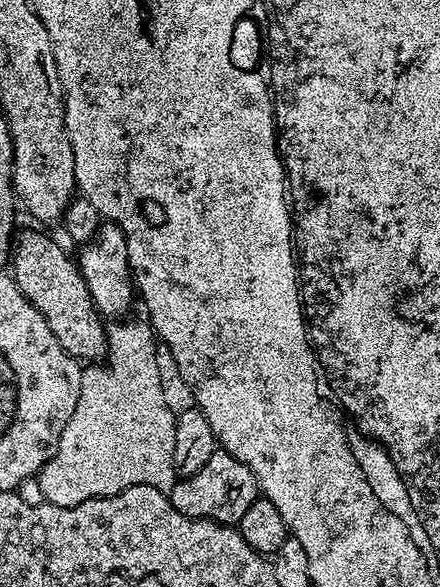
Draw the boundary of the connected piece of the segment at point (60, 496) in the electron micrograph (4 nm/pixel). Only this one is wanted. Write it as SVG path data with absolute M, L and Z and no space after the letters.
M140 320L109 323L106 328L106 363L96 362L81 371L78 406L74 406L74 414L70 414L66 430L62 430L58 450L38 473L47 503L54 506L78 506L99 496L125 492L130 486L139 484L149 484L159 492L166 493L171 493L172 487L176 485L178 477L174 466L174 430L177 413L172 412L164 397L164 380L160 377L160 360L156 357L158 337L151 324Z

